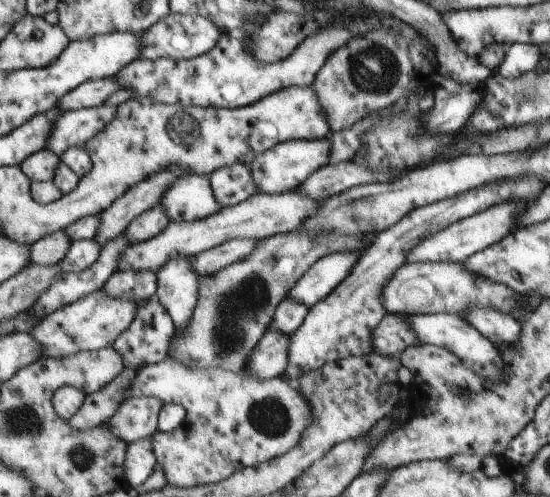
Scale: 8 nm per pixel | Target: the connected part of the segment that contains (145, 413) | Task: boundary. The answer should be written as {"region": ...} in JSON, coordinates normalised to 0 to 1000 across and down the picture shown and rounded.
{"region":[[[289,799],[255,801],[209,829],[196,851],[231,895],[238,889],[278,881],[289,869],[289,845],[300,809]]]}

